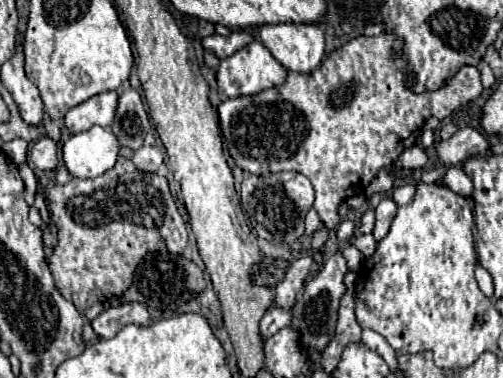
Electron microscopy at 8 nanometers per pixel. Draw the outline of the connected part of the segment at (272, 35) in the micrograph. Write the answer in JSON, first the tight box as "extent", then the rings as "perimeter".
{"extent":[259,23,325,73],"perimeter":[[[279,23],[259,29],[261,43],[271,55],[293,73],[311,73],[325,53],[325,37],[319,25]]]}

